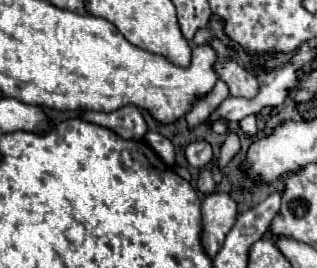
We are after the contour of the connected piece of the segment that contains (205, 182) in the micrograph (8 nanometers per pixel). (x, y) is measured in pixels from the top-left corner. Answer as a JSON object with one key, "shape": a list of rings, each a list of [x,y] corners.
{"shape":[[[202,169],[200,171],[200,177],[198,177],[198,189],[208,195],[208,193],[214,193],[214,187],[216,187],[216,183],[212,179],[210,169]]]}

